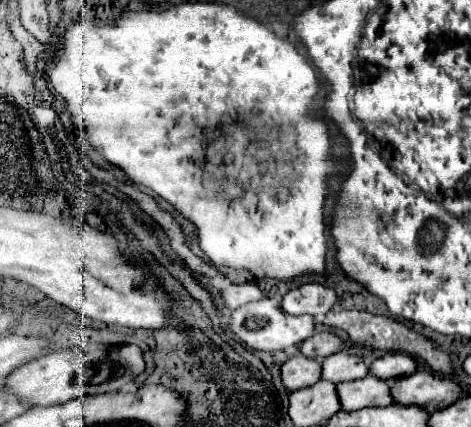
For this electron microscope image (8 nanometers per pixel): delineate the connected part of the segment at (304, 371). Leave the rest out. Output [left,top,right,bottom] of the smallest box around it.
[282,355,320,391]

